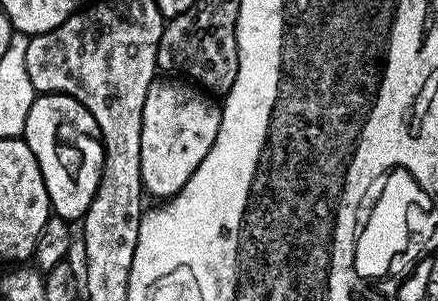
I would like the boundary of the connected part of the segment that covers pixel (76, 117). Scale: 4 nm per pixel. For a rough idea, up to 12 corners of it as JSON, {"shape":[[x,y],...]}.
{"shape":[[35,96],[24,140],[53,216],[81,222],[104,163],[96,119]]}

